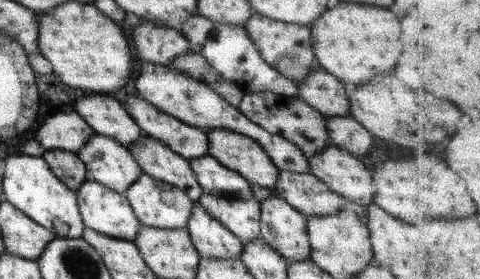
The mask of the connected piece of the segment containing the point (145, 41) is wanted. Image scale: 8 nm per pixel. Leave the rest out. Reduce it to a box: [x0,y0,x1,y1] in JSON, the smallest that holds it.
[131,19,190,68]

